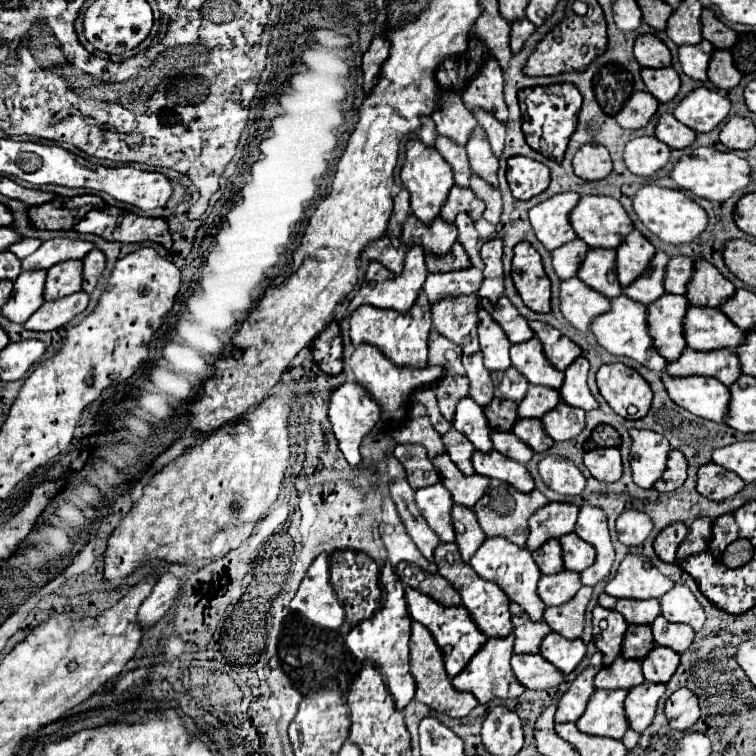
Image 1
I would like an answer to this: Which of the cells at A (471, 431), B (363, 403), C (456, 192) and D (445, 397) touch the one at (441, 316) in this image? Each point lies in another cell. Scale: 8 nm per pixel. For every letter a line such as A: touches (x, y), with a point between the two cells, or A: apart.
A: apart
B: apart
C: apart
D: apart

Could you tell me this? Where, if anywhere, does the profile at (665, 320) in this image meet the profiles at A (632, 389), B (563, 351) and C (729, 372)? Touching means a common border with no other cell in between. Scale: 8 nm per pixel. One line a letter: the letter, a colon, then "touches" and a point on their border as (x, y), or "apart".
A: apart
B: apart
C: touches (678, 356)

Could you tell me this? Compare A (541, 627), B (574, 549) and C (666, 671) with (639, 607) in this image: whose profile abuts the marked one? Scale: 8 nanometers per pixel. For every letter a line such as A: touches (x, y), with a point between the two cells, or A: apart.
A: apart
B: apart
C: apart

